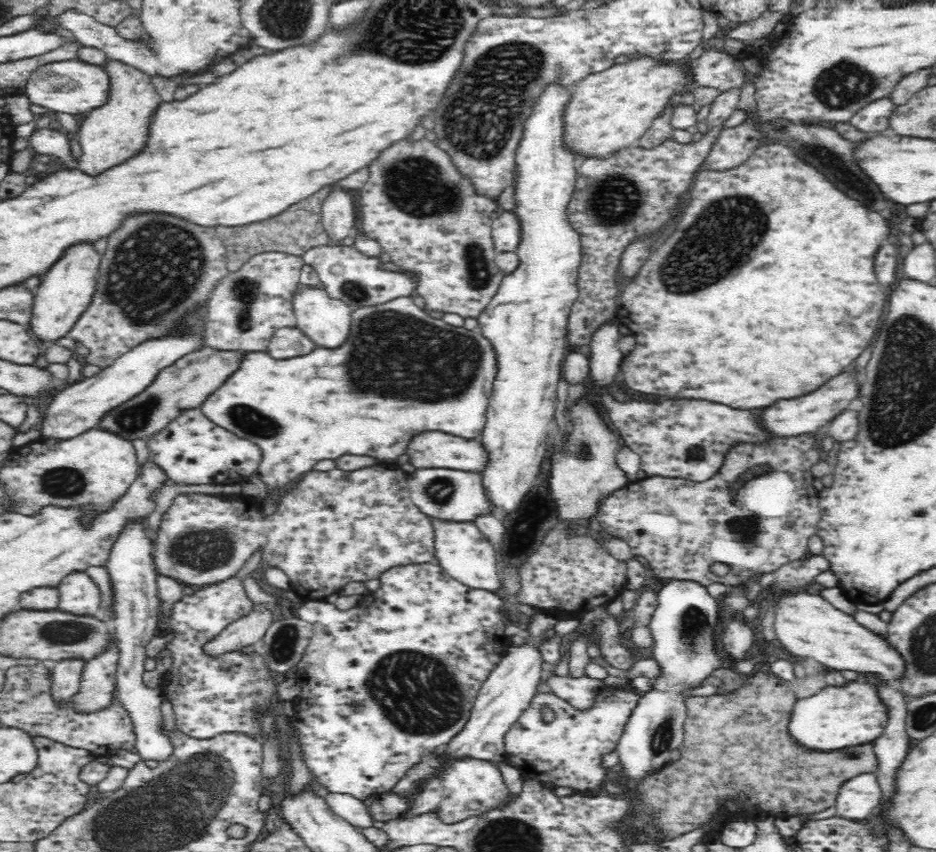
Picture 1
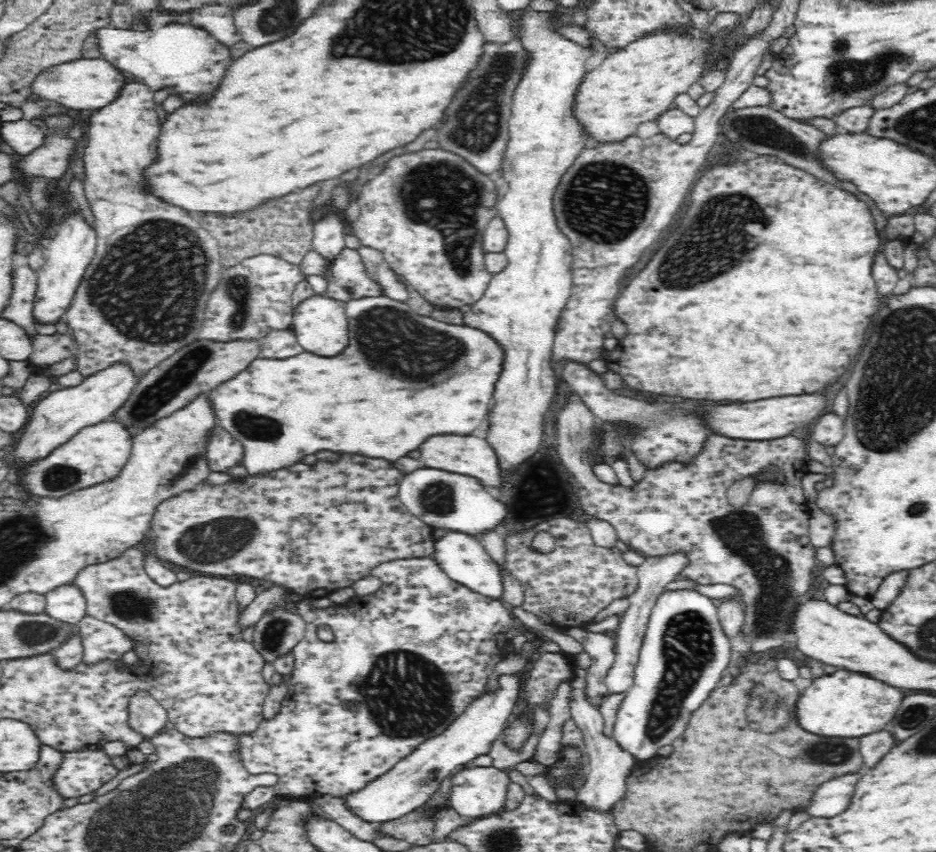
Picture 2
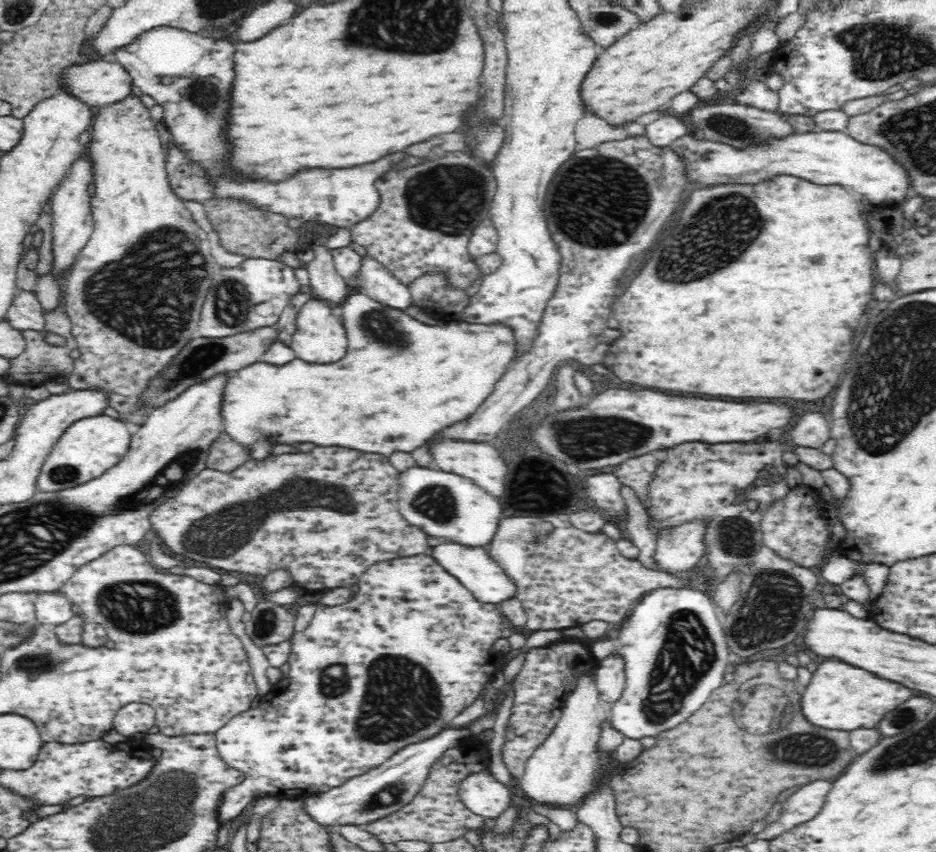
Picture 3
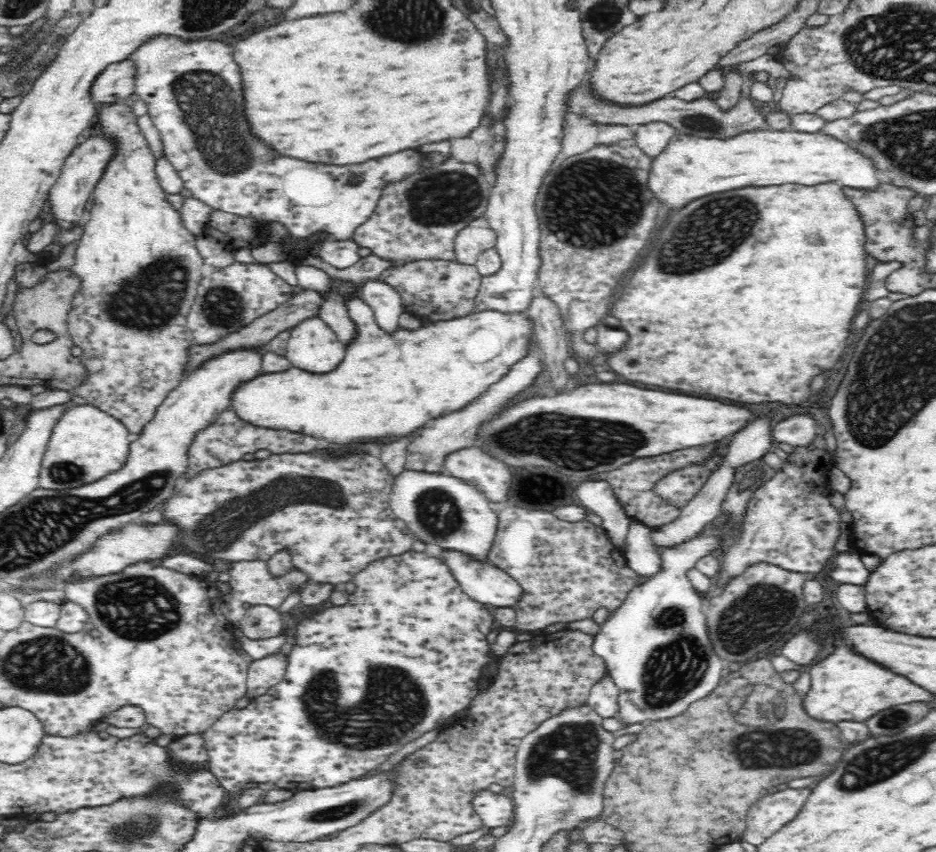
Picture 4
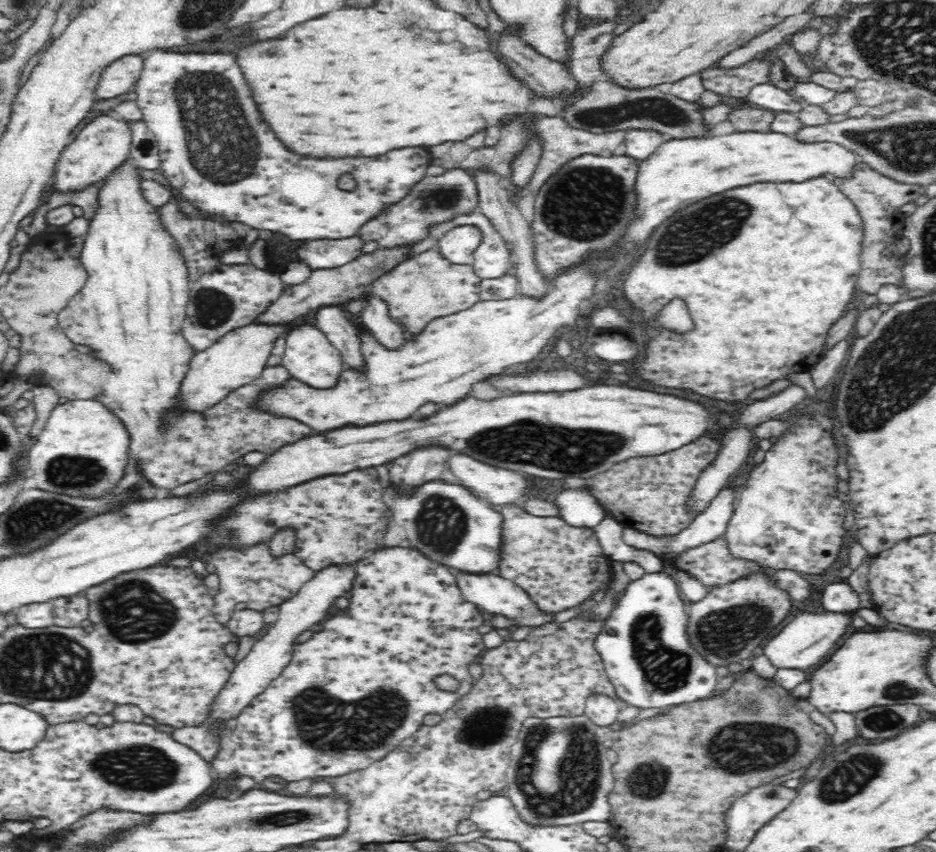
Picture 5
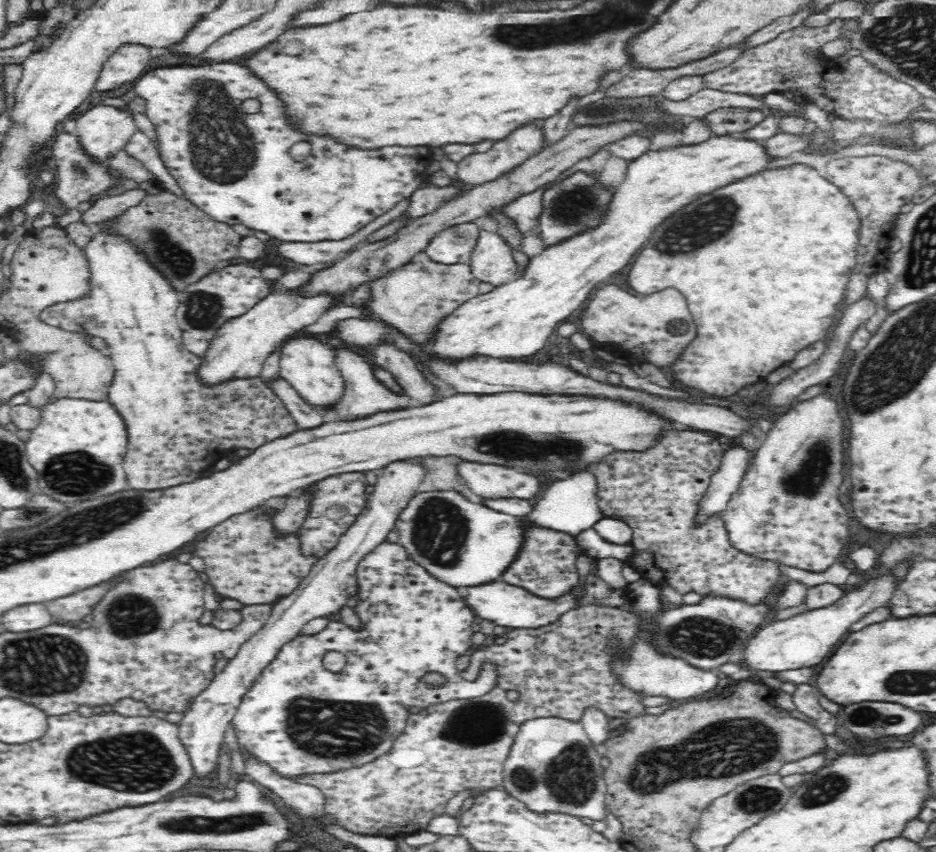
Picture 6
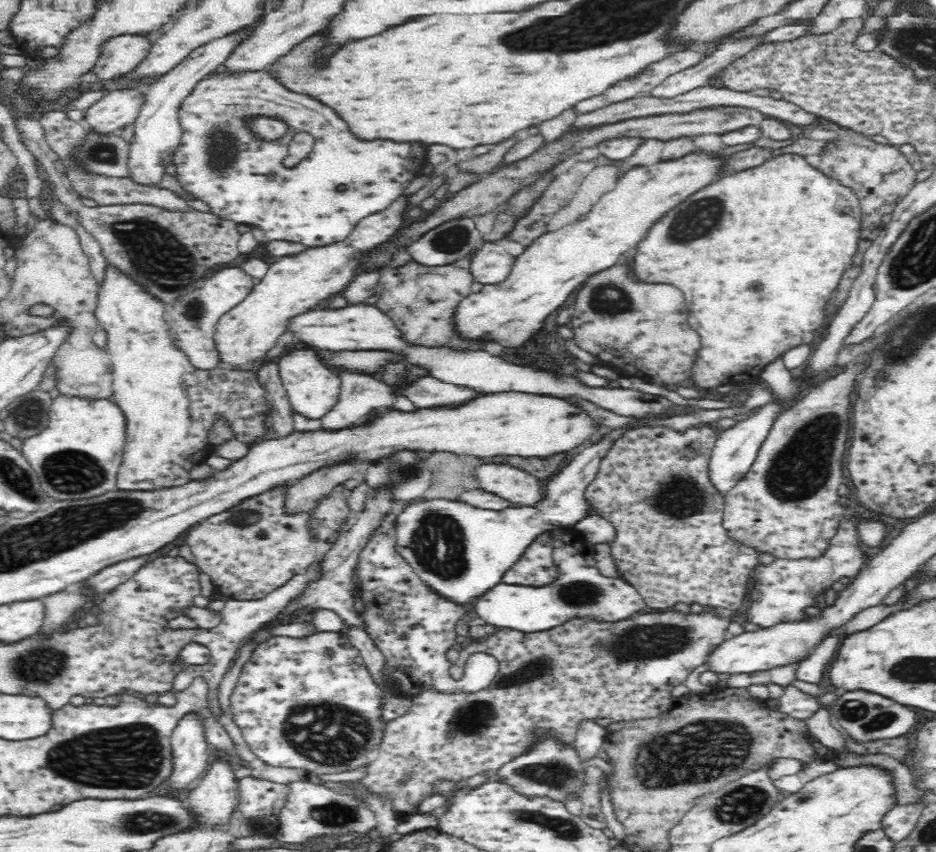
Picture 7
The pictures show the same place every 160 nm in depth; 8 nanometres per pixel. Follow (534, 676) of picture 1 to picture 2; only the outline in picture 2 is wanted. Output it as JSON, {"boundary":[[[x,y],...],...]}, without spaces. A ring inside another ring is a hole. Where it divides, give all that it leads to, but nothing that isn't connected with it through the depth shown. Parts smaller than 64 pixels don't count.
{"boundary":[[[519,674],[500,676],[497,681],[496,690],[476,698],[469,708],[441,733],[428,737],[363,787],[340,796],[345,810],[374,825],[400,818],[434,798],[458,768],[478,756],[488,754],[494,740],[501,739],[505,723],[519,698]]]}

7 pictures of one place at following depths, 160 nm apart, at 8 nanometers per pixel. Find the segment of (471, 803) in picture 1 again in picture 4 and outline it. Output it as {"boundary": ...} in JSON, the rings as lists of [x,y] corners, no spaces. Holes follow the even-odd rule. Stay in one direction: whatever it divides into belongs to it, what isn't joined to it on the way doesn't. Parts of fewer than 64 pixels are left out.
{"boundary":[[[488,789],[480,790],[472,800],[472,806],[486,830],[510,828],[514,824],[515,810],[512,799],[501,793]]]}

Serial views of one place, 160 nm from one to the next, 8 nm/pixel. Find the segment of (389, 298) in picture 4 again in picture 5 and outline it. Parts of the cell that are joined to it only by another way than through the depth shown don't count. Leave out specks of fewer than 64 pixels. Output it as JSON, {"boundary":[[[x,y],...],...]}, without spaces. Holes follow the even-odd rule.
{"boundary":[[[367,295],[366,305],[359,312],[362,324],[366,330],[372,332],[372,336],[384,346],[386,350],[400,350],[406,340],[404,340],[403,328],[394,322],[389,316],[384,300],[377,300],[375,296]]]}

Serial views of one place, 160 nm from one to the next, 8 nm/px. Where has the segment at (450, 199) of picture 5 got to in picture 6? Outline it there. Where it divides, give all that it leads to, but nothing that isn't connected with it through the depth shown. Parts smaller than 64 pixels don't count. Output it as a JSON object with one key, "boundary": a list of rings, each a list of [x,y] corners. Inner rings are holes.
{"boundary":[[[423,183],[411,194],[405,215],[415,219],[430,214],[440,203],[458,196],[460,192],[457,184],[440,187],[432,183]]]}

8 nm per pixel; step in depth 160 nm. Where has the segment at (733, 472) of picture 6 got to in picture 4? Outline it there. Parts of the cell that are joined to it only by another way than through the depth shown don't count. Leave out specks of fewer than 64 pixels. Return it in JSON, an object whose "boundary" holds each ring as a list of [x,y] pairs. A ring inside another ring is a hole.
{"boundary":[[[723,521],[722,524],[707,524],[702,527],[693,537],[688,537],[685,541],[680,541],[679,543],[674,543],[673,545],[655,545],[655,551],[658,553],[660,559],[660,568],[656,571],[656,574],[645,578],[645,581],[638,586],[634,586],[626,597],[624,597],[624,602],[616,608],[614,612],[611,612],[609,618],[601,624],[600,630],[593,636],[593,650],[597,656],[603,658],[605,665],[607,666],[607,673],[609,678],[616,685],[617,688],[617,701],[619,704],[619,718],[623,722],[623,726],[630,726],[632,724],[641,723],[645,724],[652,720],[662,720],[666,718],[672,718],[674,714],[680,714],[680,710],[686,710],[688,704],[700,700],[709,700],[709,697],[714,693],[714,690],[718,688],[719,682],[722,680],[720,674],[722,674],[722,669],[724,667],[724,662],[716,654],[712,652],[712,644],[710,644],[710,638],[707,635],[707,630],[705,629],[706,617],[700,613],[700,602],[705,599],[704,595],[699,594],[694,590],[691,582],[686,576],[686,571],[690,568],[694,568],[696,562],[699,558],[703,556],[708,556],[708,554],[713,554],[712,550],[716,550],[720,544],[722,544],[722,534],[724,534],[724,526],[727,525],[727,521]]]}

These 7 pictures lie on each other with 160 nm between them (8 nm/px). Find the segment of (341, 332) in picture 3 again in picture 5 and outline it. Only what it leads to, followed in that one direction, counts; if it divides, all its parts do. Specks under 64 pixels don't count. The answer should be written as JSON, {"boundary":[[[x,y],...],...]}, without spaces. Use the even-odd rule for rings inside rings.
{"boundary":[[[313,321],[293,327],[285,339],[285,351],[281,365],[287,369],[292,379],[316,390],[330,390],[338,384],[342,370],[344,370],[340,351],[330,344],[327,336]]]}

